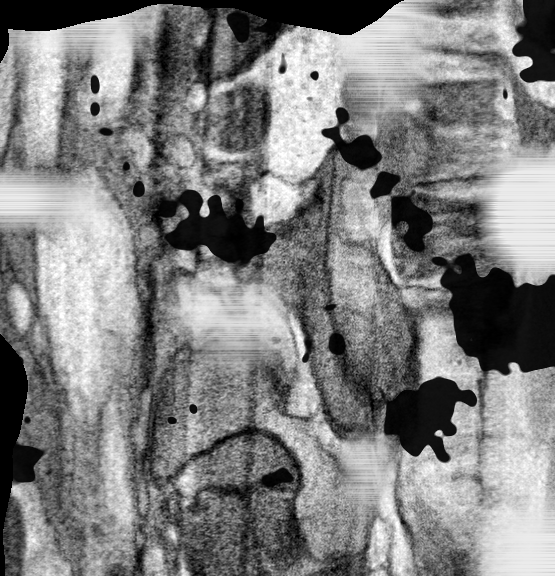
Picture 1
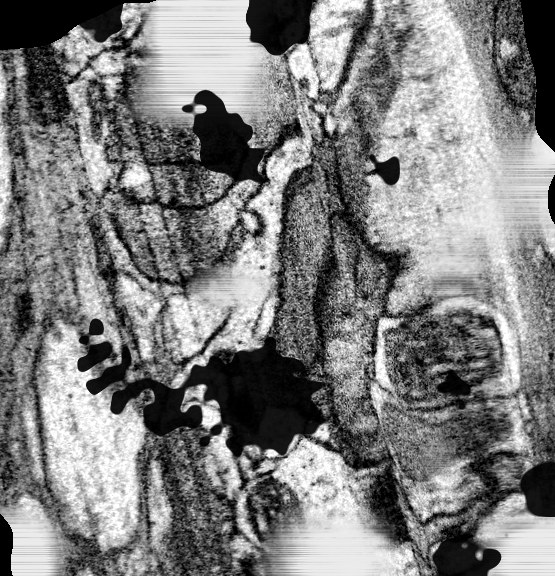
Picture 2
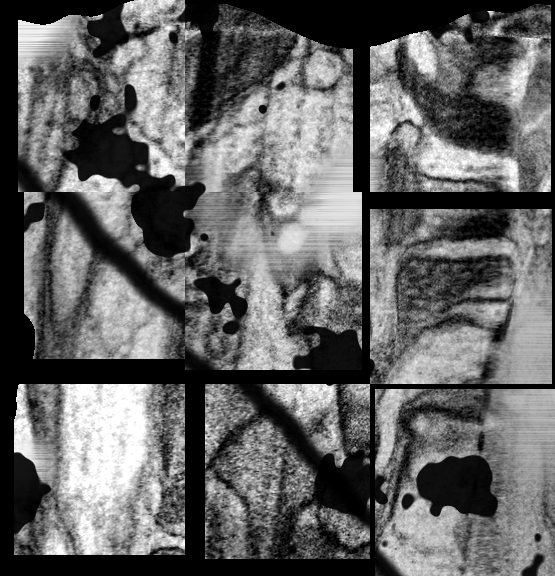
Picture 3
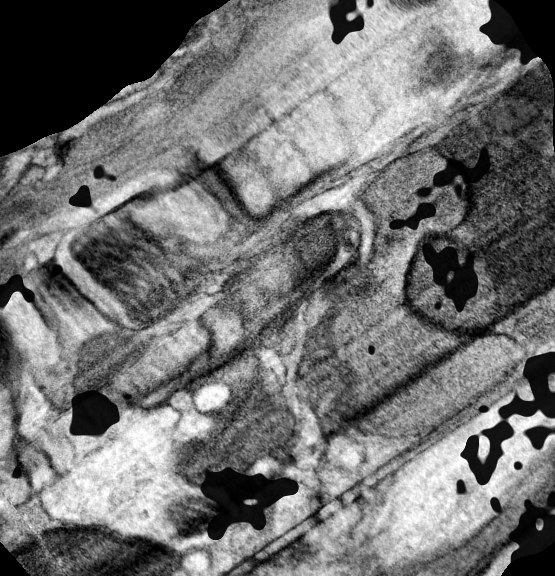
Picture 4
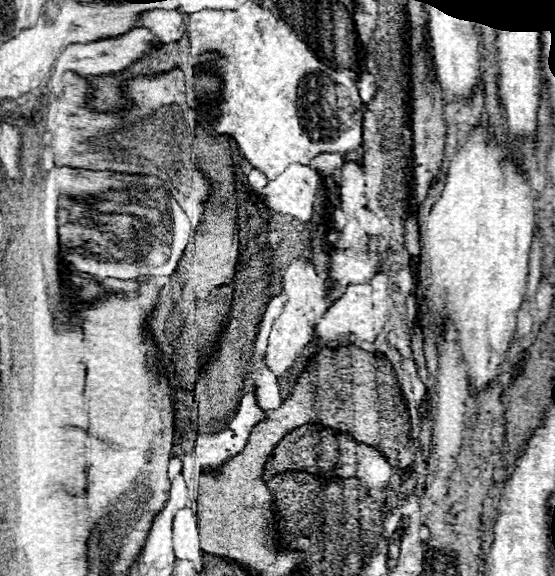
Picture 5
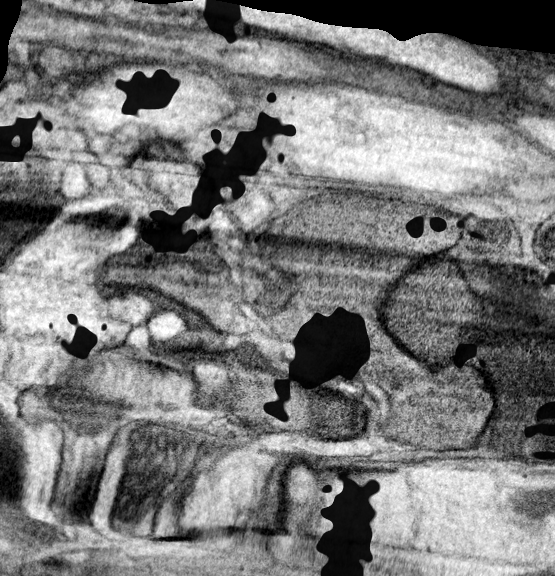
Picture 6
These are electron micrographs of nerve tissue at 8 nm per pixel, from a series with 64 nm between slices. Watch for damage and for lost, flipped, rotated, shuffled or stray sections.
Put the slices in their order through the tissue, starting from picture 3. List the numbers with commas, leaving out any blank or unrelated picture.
3, 6, 4, 1, 5, 2

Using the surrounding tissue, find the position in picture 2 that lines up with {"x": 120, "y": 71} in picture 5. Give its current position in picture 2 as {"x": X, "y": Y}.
{"x": 477, "y": 503}

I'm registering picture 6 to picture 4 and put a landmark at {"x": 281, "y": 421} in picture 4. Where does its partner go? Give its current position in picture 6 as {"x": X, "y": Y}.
{"x": 216, "y": 273}

